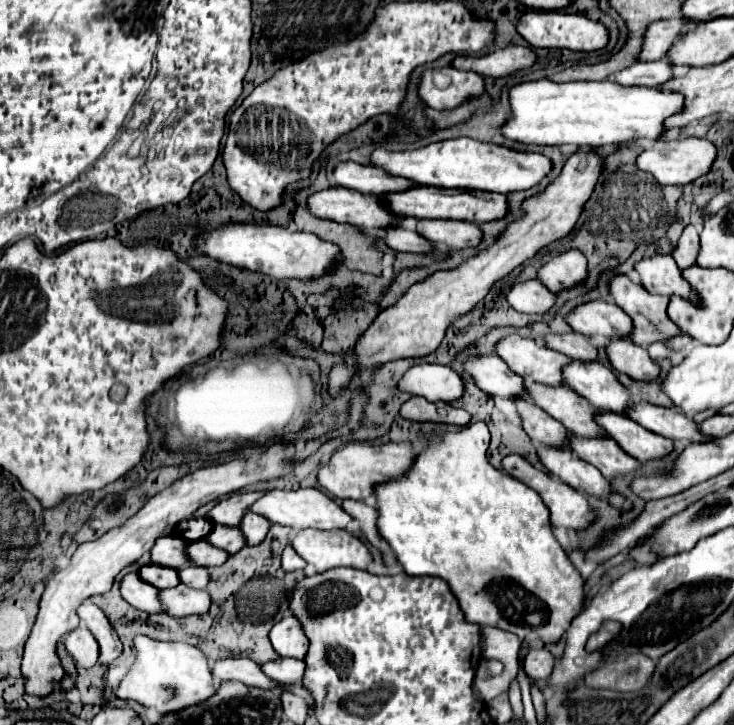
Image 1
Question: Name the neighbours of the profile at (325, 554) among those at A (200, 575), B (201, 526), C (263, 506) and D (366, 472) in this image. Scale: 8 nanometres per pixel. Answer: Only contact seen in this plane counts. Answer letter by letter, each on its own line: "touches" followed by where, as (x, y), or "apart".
A: apart
B: apart
C: touches (319, 529)
D: apart

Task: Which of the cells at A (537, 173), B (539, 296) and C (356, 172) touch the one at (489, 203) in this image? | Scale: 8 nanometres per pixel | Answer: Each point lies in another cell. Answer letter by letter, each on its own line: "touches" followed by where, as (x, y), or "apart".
A: touches (463, 189)
B: apart
C: touches (401, 190)

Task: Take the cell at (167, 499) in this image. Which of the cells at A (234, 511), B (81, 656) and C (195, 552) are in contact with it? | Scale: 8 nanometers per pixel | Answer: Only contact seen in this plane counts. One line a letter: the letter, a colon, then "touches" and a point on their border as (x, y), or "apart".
A: touches (230, 494)
B: touches (69, 632)
C: apart

